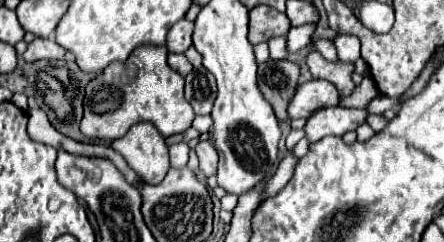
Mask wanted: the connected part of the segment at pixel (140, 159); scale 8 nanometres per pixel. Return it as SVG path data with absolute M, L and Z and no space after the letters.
M152 123L132 125L130 131L124 137L114 139L110 147L118 151L148 185L160 183L170 169L168 147Z

